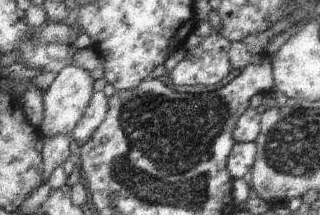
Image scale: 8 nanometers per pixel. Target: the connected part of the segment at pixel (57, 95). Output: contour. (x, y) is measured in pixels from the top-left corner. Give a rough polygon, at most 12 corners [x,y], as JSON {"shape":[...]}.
{"shape":[[77,64],[63,68],[43,94],[44,141],[70,138],[94,93]]}

